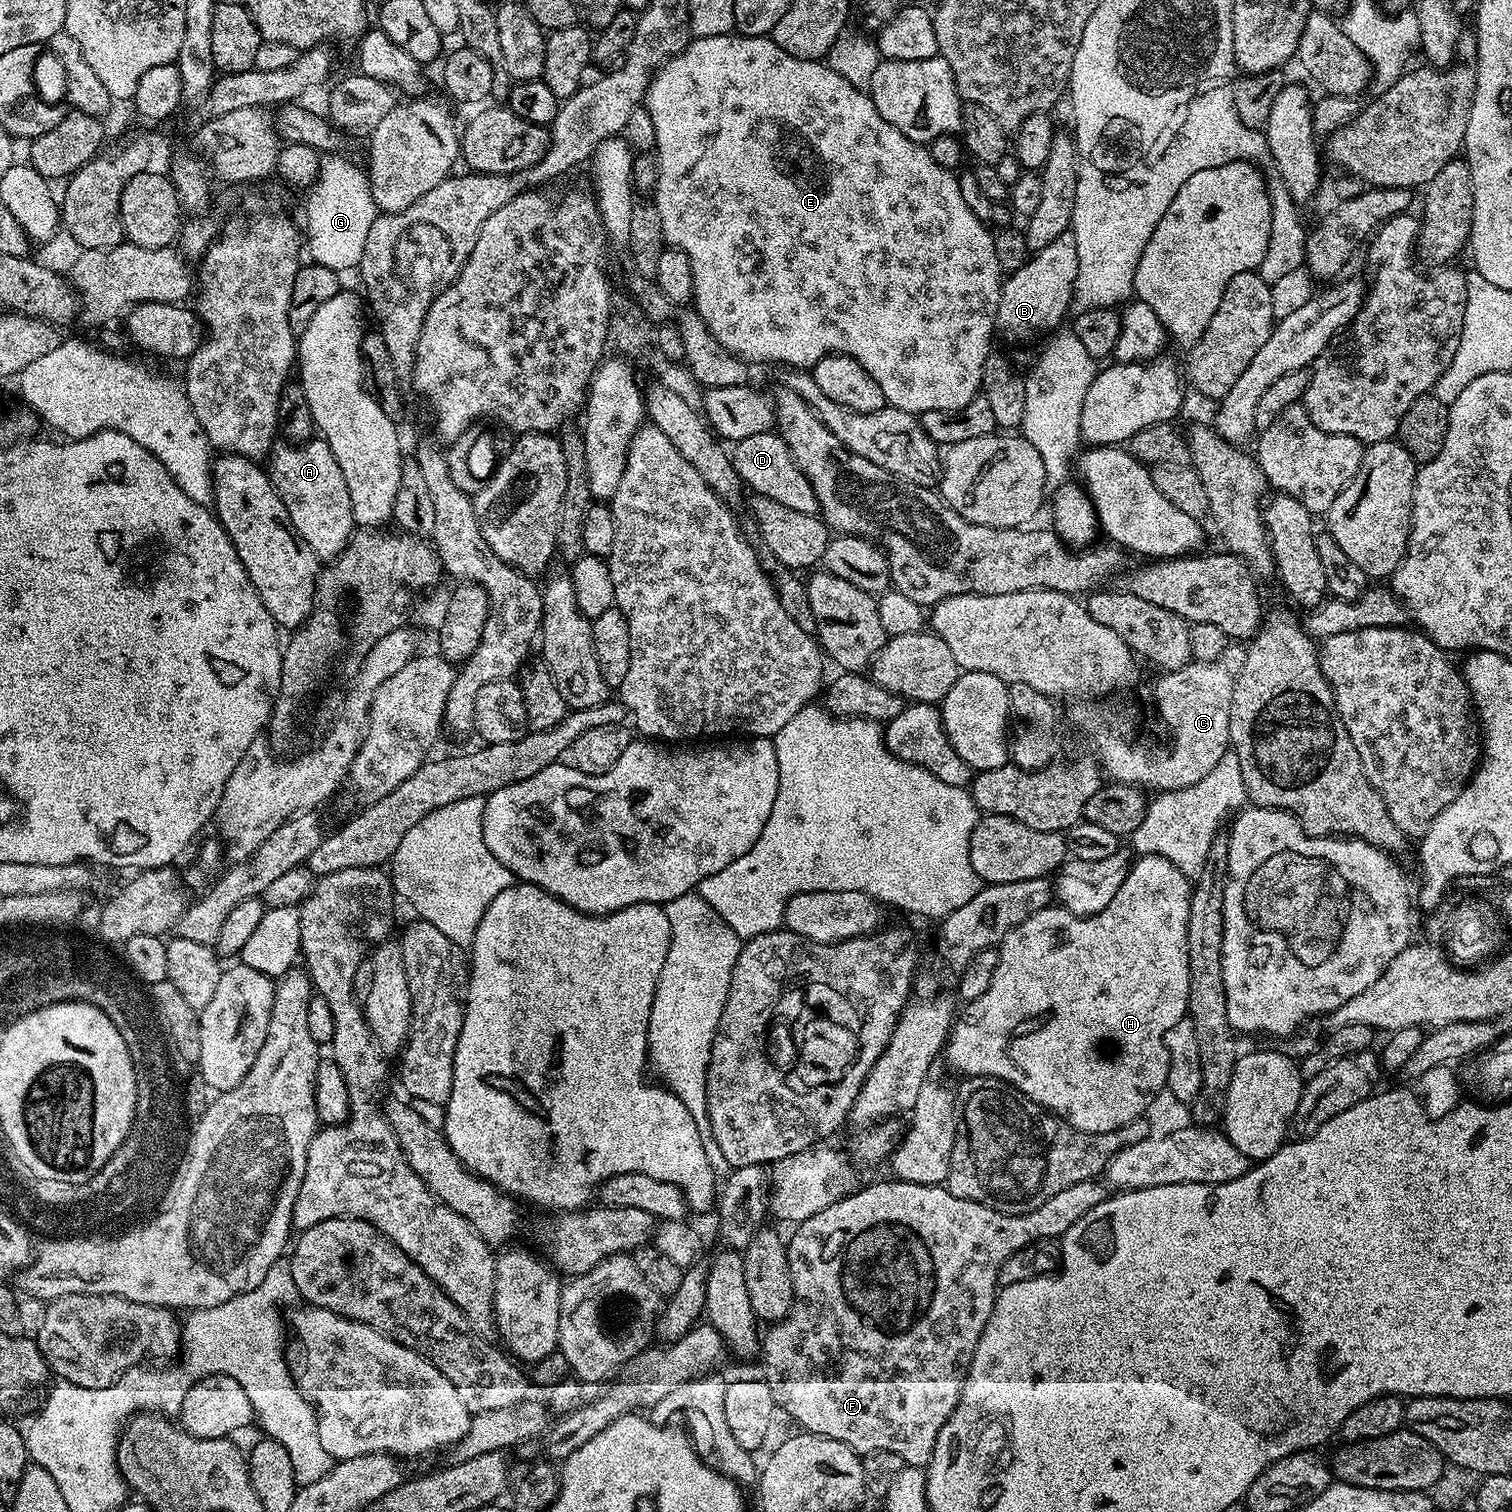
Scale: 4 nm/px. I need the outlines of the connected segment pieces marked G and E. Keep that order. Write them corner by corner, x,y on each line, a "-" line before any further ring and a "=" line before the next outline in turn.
344,154
321,155
320,175
307,196
306,248
312,251
311,263
326,266
338,274
344,274
347,268
359,269
370,226
378,215
365,171
=
729,34
726,36
698,36
689,39
688,45
683,48
677,56
671,56
662,67
656,69
652,81
648,83
648,89
642,101
643,107
647,108
650,118
654,121
654,138
656,147
654,149
654,167
656,170
656,186
654,189
654,203
658,210
658,215
662,217
662,234
665,245
682,250
686,258
690,258
690,270
694,272
694,290
692,298
696,313
706,322
710,334
726,346
735,356
740,356
745,362
756,364
784,364
788,368
798,368
810,370
819,360
827,356
833,356
836,352
843,356
854,358
882,386
882,394
885,401
891,407
919,414
926,410
962,410
966,402
970,402
981,391
982,370
986,358
993,351
992,334
997,331
996,311
999,308
1000,288
1002,283
1002,273
998,266
998,257
994,255
994,235
988,232
989,225
985,221
979,220
966,206
966,198
962,198
960,181
957,173
950,169
944,169
931,157
929,149
922,144
915,144
906,134
902,134
874,106
872,97
863,88
850,86
842,74
838,74
827,63
818,60
799,60
786,50
782,50
768,36
741,36
739,34

